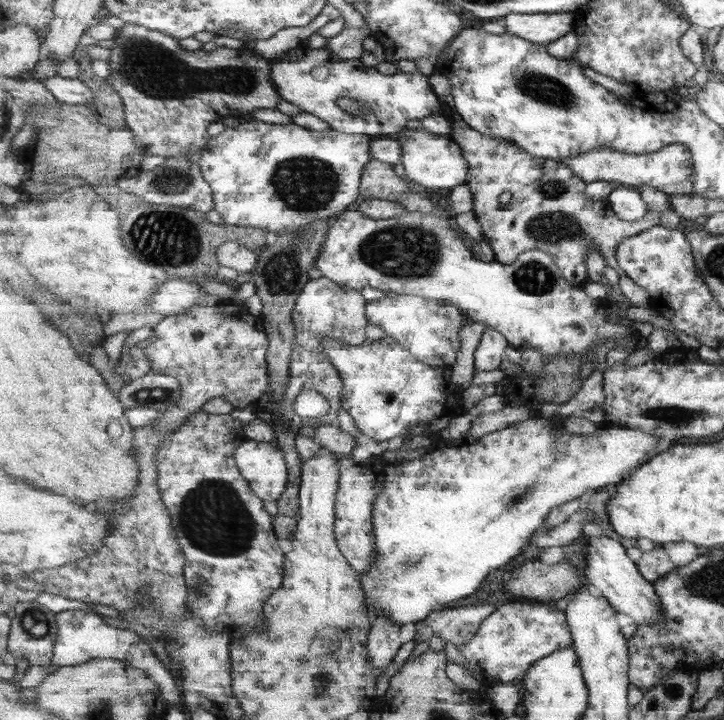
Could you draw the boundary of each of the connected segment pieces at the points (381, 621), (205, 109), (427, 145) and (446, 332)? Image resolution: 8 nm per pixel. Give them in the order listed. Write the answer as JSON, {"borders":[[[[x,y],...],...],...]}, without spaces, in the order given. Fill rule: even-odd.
{"borders":[[[[385,615],[373,617],[369,635],[369,656],[374,671],[381,675],[401,650],[401,625]]],[[[127,22],[113,40],[115,44],[110,48],[109,60],[112,69],[106,79],[121,96],[126,110],[126,126],[136,134],[137,150],[145,156],[201,153],[212,139],[208,126],[221,120],[223,113],[249,116],[257,109],[277,109],[283,100],[272,81],[272,60],[253,49],[185,50],[169,33]]],[[[404,128],[396,138],[403,147],[403,156],[400,162],[405,168],[405,177],[414,183],[427,188],[427,191],[448,193],[462,184],[466,184],[469,176],[469,163],[465,158],[461,145],[451,136],[441,136],[425,129]]],[[[398,295],[385,297],[383,301],[368,302],[366,315],[373,325],[382,329],[387,337],[404,344],[423,364],[429,366],[449,366],[455,364],[455,358],[461,350],[459,330],[463,330],[473,321],[458,307],[445,301],[428,300],[421,296]]]]}

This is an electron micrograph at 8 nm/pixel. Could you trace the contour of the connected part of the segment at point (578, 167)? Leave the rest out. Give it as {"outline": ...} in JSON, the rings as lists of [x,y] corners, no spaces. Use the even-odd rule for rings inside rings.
{"outline":[[[672,144],[650,155],[629,154],[611,148],[596,148],[585,154],[566,158],[561,162],[569,165],[587,182],[607,181],[617,185],[640,187],[649,185],[668,195],[693,195],[696,184],[692,179],[694,173],[693,153],[686,144]]]}

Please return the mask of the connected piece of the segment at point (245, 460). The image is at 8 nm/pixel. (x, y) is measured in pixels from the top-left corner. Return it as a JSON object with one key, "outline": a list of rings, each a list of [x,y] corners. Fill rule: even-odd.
{"outline":[[[248,439],[236,450],[236,463],[261,500],[276,502],[289,484],[284,452],[277,442]]]}

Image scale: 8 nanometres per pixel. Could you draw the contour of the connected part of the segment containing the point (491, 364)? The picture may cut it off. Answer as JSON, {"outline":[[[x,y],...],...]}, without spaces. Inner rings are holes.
{"outline":[[[487,328],[480,345],[474,354],[474,366],[476,371],[498,370],[506,360],[505,350],[510,342],[501,332],[493,328]]]}

